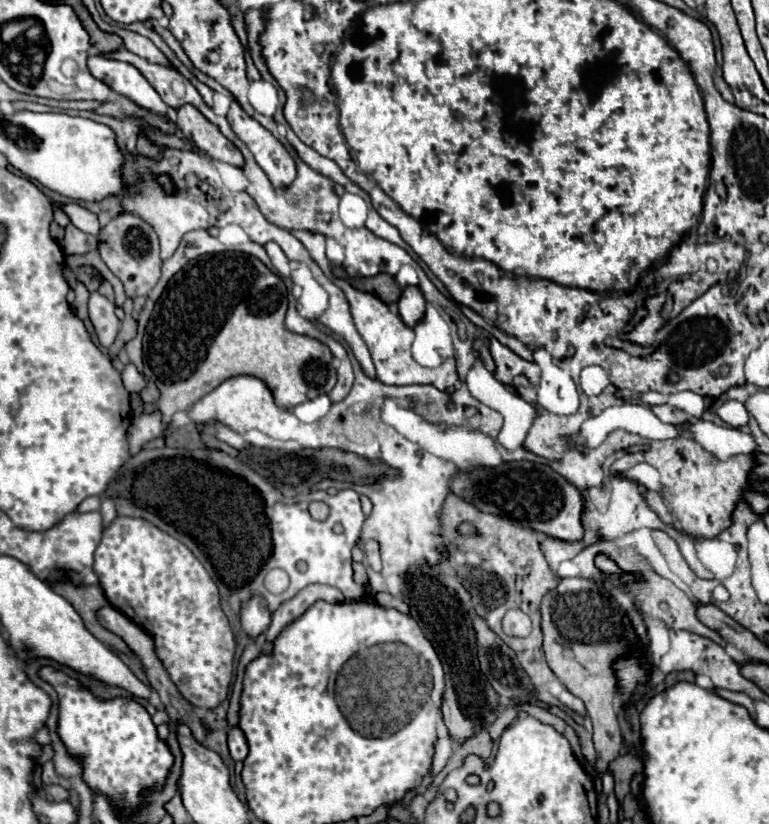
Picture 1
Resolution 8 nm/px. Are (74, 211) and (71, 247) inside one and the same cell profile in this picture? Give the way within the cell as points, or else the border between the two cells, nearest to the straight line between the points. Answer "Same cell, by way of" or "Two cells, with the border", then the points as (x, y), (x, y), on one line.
Two cells, with the border (70, 222), (72, 222), (76, 227), (78, 227), (80, 231), (84, 231), (84, 233), (91, 233), (92, 235), (99, 236)

